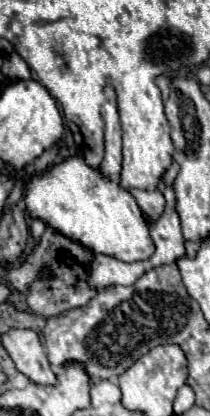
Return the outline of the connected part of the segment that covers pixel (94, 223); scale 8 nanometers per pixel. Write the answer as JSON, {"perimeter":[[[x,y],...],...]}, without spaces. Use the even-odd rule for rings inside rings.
{"perimeter":[[[112,88],[104,90],[102,116],[106,120],[106,156],[100,168],[90,168],[80,156],[68,158],[62,164],[46,170],[42,176],[30,176],[26,184],[26,208],[30,218],[42,218],[56,232],[80,242],[94,254],[106,254],[122,262],[148,260],[154,254],[150,226],[146,224],[136,200],[118,186],[122,162],[122,132]]]}

